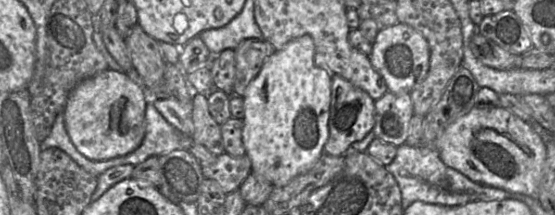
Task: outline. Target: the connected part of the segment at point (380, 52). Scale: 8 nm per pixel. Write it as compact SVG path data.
M397 23L379 30L369 55L372 67L383 77L388 91L410 93L426 77L430 63L430 48L423 35L413 27Z

